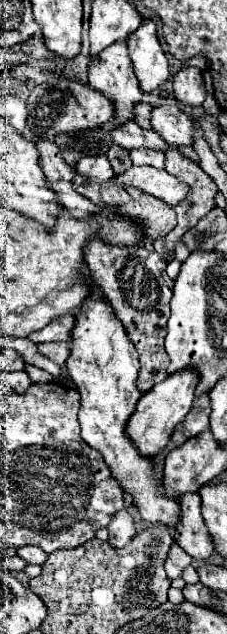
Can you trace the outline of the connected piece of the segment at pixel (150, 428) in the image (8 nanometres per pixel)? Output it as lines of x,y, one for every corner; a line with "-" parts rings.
185,369
181,373
169,375
163,383
155,385
151,391
141,395
141,399
135,405
135,413
127,421
127,435
131,437
133,445
139,449
139,455
145,455
147,459
153,459
159,451
163,451
169,445
169,439
171,439
175,427
191,411
197,381
199,381
197,373
193,373
191,369

